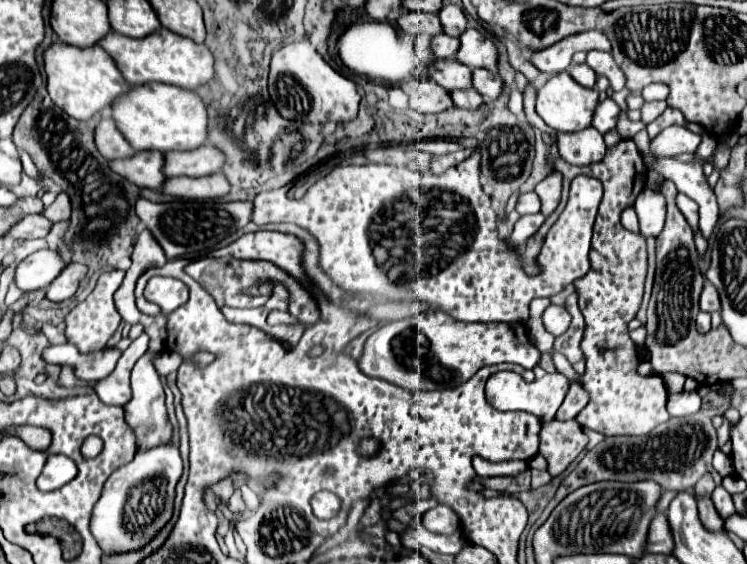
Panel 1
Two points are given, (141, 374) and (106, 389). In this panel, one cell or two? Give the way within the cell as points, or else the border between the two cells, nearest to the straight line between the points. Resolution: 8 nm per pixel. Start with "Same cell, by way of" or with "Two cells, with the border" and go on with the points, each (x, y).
Two cells, with the border (123, 406), (131, 399), (130, 377), (132, 369), (134, 368), (136, 361), (138, 361), (140, 357), (143, 357), (147, 353), (147, 351)

